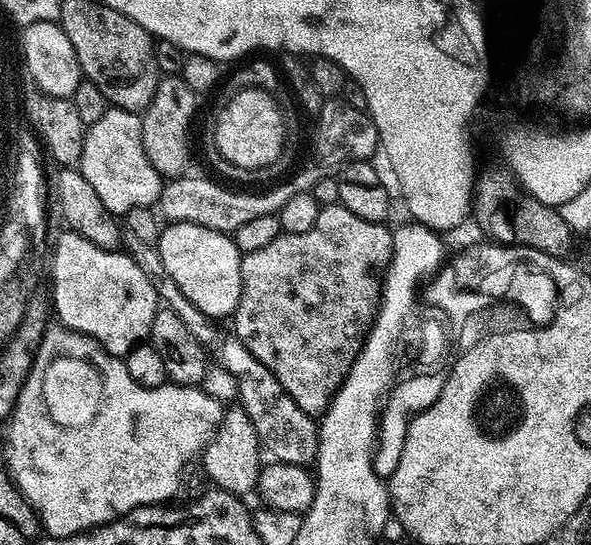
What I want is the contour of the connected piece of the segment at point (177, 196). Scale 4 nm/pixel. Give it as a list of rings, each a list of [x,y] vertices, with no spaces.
[[[183,175],[167,180],[162,186],[160,198],[160,213],[167,222],[183,221],[196,223],[200,227],[208,227],[212,231],[233,234],[243,223],[249,223],[250,217],[258,218],[254,213],[254,201],[258,201],[258,191],[237,193],[234,189],[225,189],[206,177],[190,177]]]

